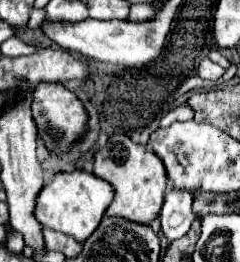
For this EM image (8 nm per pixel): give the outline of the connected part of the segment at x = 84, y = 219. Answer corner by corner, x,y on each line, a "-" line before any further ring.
75,169
71,173
61,171
55,173
53,181
47,183
39,195
37,195
37,207
35,207
35,217
43,227
49,227
53,231
61,231
65,235
75,237
79,243
83,243
101,223
105,209
113,201
113,187
95,177
93,173
87,173
83,169

